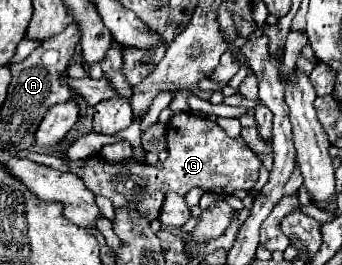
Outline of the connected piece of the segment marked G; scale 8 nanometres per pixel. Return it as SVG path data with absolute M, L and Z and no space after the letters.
M179 113L169 119L167 151L169 157L165 163L157 165L141 165L133 159L111 165L103 157L89 157L69 163L69 167L85 179L95 195L111 199L115 207L137 209L149 221L155 221L167 191L177 191L179 195L189 193L193 187L217 195L231 195L237 189L249 191L257 183L259 169L263 165L263 161L247 147L243 139L231 139L217 123L195 113Z

